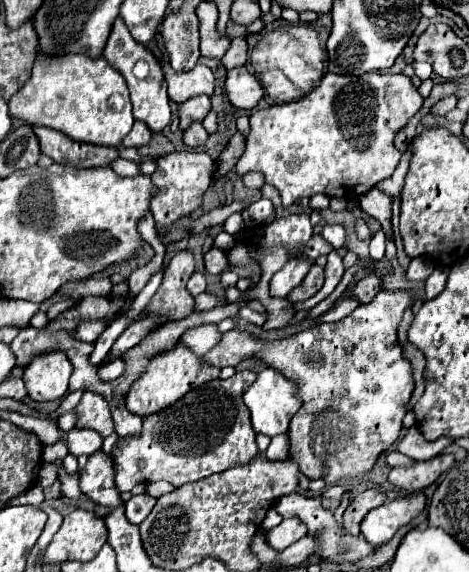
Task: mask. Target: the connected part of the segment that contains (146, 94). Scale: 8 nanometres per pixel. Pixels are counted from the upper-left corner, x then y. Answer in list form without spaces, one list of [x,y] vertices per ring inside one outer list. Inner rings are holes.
[[[118,17],[114,21],[112,33],[108,37],[108,43],[106,43],[102,55],[126,79],[126,85],[130,89],[132,107],[134,107],[134,117],[138,121],[144,121],[154,133],[162,131],[170,123],[170,105],[168,105],[170,99],[168,99],[168,93],[166,93],[166,81],[164,81],[160,61],[152,55],[152,51],[148,47],[134,41],[134,37],[130,35],[122,17]]]

